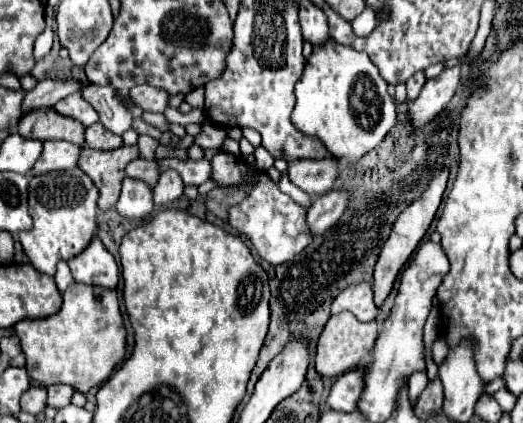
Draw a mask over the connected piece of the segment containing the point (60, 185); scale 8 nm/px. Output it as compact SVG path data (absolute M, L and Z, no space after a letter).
M81 169L35 175L29 181L29 215L33 227L17 235L25 255L37 271L55 275L55 265L59 261L69 261L87 247L91 237L97 233L97 195L97 187Z

